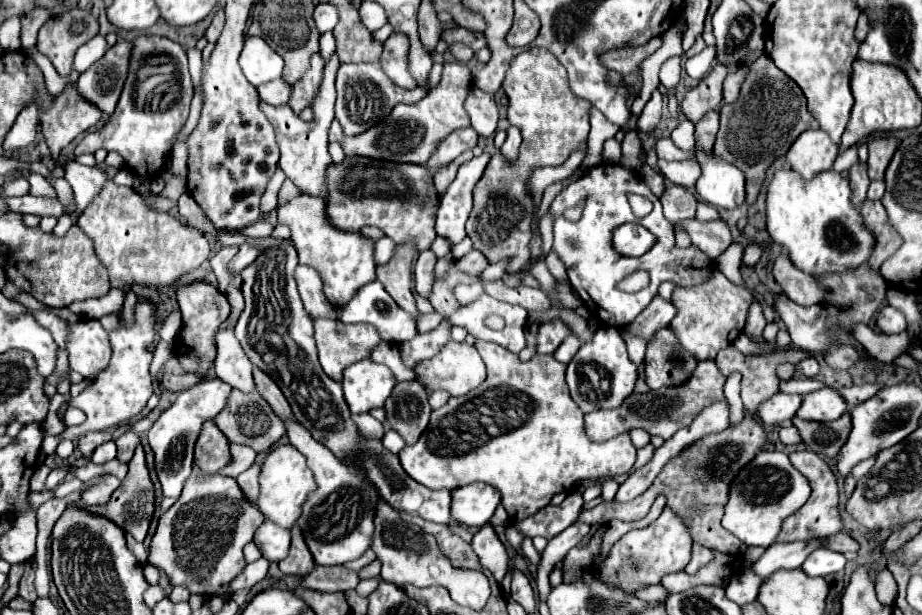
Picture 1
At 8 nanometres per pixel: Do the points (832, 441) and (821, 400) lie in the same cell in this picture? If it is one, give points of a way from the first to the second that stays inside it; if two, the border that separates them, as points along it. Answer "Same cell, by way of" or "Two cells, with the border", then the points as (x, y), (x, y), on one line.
Two cells, with the border (795, 417), (801, 420), (808, 420), (813, 422), (832, 422), (833, 420), (837, 420), (837, 418), (840, 418), (846, 411), (848, 411)

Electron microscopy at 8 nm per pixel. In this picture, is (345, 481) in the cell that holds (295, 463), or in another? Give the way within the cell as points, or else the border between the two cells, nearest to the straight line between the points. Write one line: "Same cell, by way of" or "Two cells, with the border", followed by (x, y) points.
Two cells, with the border (290, 443), (306, 456), (307, 464), (310, 471), (313, 471), (313, 478), (315, 479), (315, 484), (317, 484), (316, 489), (309, 494), (302, 508)

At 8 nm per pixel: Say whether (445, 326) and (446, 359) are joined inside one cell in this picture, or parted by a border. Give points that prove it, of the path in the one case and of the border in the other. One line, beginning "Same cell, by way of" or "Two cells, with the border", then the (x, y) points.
Two cells, with the border (413, 369), (416, 368), (417, 364), (437, 356), (452, 339)

